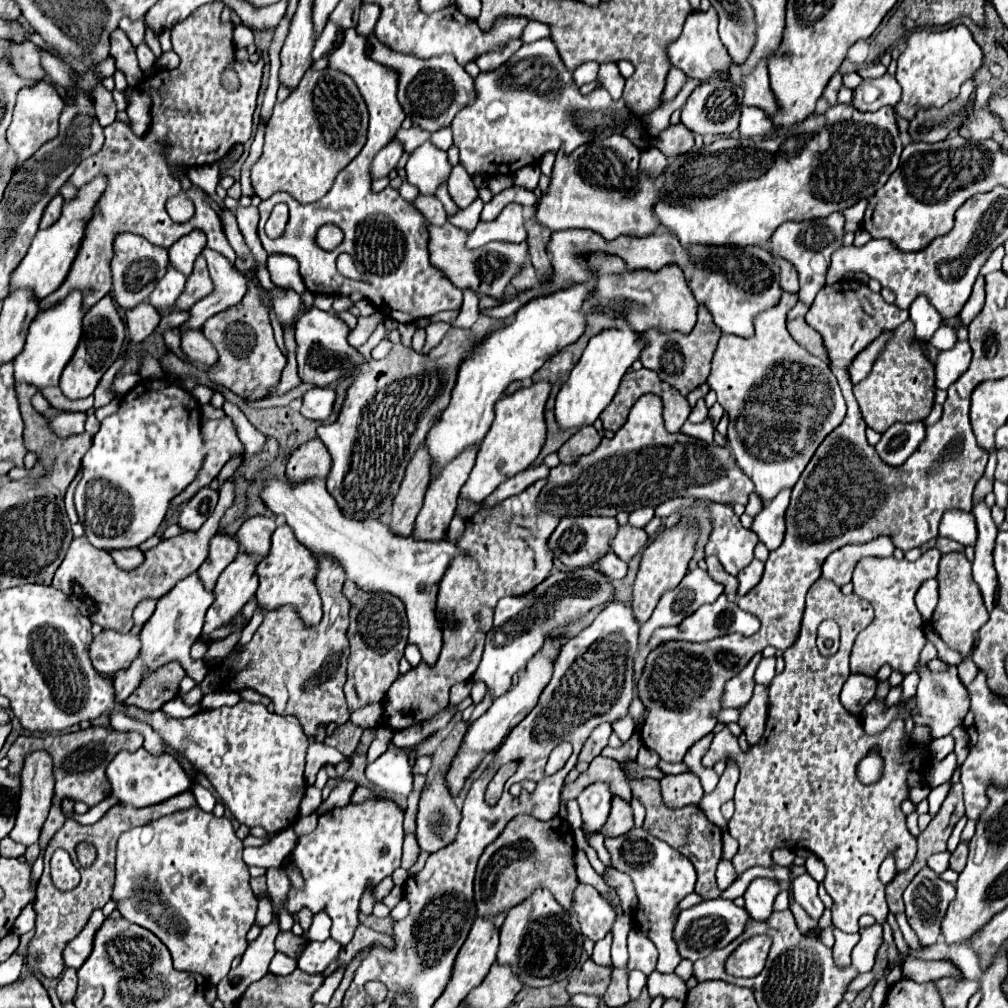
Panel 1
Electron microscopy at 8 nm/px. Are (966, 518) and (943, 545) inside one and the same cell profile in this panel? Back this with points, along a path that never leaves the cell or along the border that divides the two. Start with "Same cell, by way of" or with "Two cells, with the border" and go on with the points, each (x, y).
Two cells, with the border (939, 537), (951, 538), (952, 540), (956, 540), (956, 542), (959, 542), (961, 545), (964, 545), (965, 547)

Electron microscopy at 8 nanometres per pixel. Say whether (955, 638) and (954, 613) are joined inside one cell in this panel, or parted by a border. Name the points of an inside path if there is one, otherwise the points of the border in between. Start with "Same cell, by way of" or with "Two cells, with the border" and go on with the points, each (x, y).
Same cell, by way of (965, 626)

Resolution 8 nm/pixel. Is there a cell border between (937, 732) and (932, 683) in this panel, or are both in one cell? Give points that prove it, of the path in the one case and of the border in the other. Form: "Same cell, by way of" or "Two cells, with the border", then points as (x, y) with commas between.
Same cell, by way of (943, 706)

